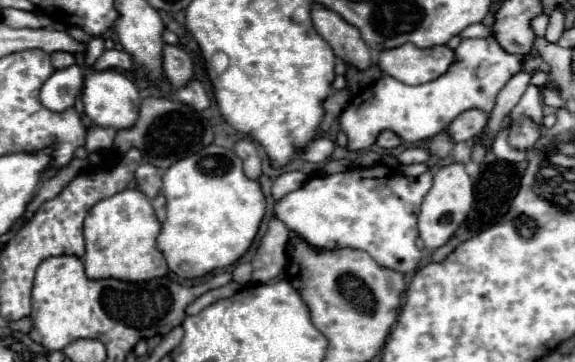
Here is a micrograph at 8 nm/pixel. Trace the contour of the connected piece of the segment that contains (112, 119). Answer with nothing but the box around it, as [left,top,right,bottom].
[82,67,140,129]

